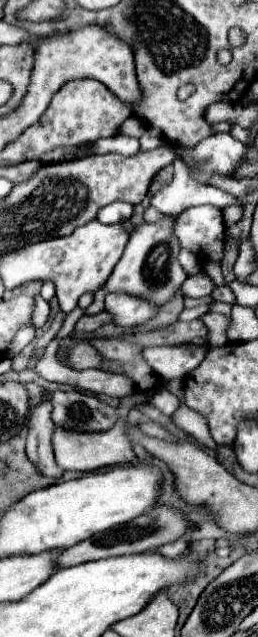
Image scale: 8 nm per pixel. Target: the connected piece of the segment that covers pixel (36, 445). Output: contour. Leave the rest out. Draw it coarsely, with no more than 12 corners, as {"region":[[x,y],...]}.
{"region":[[51,402],[29,414],[27,458],[51,478],[63,470],[53,454]]}

